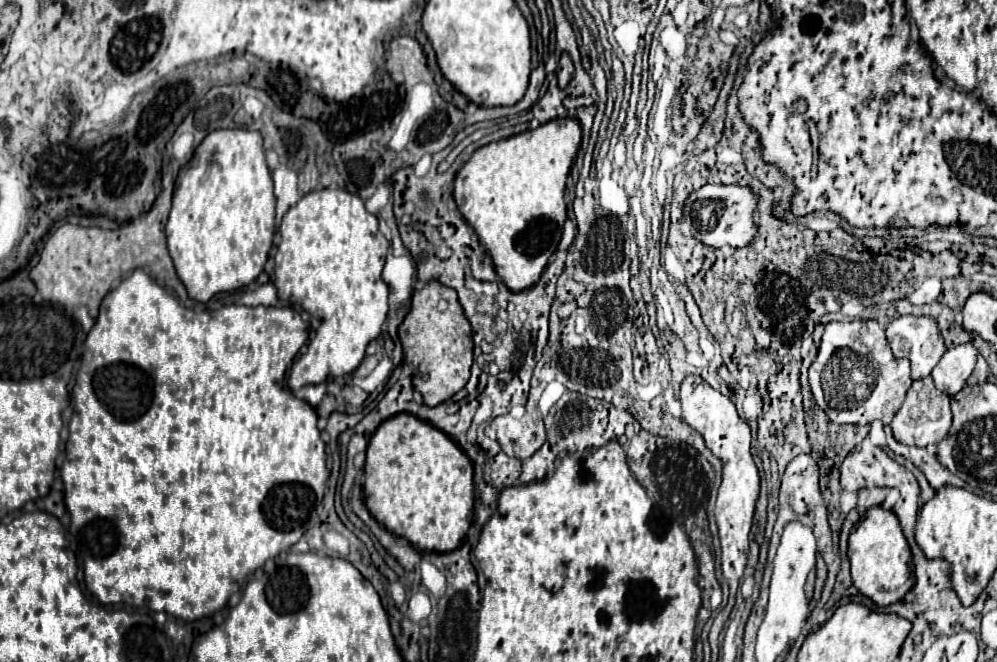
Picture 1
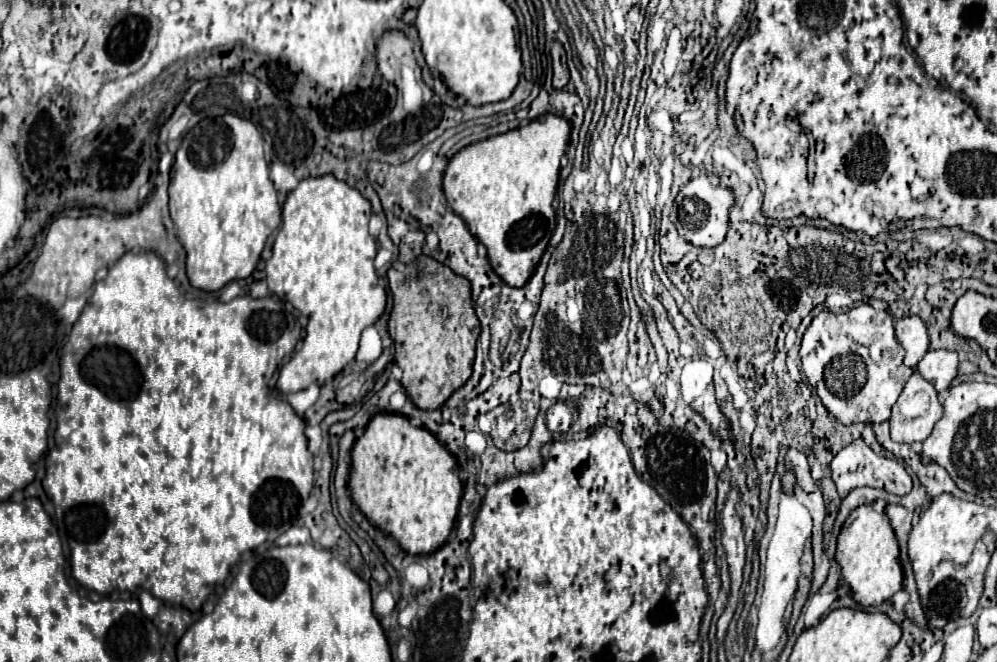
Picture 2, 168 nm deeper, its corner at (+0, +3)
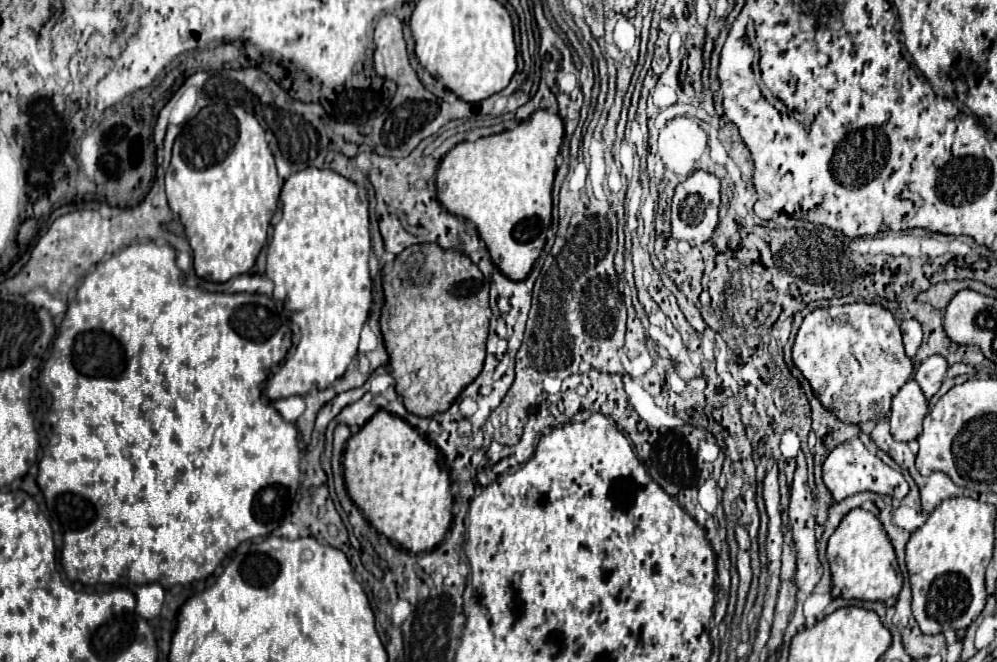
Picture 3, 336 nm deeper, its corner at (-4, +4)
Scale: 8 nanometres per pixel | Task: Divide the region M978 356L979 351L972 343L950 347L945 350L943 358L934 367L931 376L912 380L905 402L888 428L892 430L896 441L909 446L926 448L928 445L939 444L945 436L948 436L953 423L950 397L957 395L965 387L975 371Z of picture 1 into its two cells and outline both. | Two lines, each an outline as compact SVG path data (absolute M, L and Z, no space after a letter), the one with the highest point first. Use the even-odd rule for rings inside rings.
M972 343L946 349L943 358L931 372L935 387L950 397L957 395L975 371L978 356L979 351Z
M929 376L925 379L912 380L905 402L891 420L888 429L892 430L893 437L899 443L926 448L928 445L939 444L945 436L948 436L952 423L950 395L939 391Z

